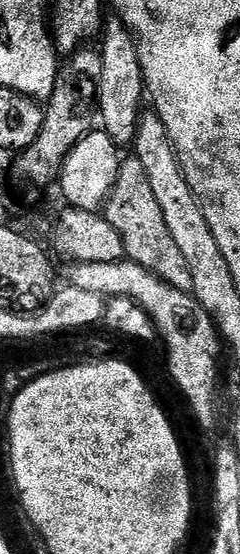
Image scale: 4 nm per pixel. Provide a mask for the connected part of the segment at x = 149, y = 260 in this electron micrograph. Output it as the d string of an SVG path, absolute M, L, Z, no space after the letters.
M131 155L128 161L126 158L120 164L115 185L111 188L110 205L107 211L110 223L123 237L126 256L130 260L172 283L188 280L187 260L181 247L173 239L173 231L165 221L165 211L161 209L161 203L153 191L153 183L149 181L149 171L145 169L145 163L139 156Z

